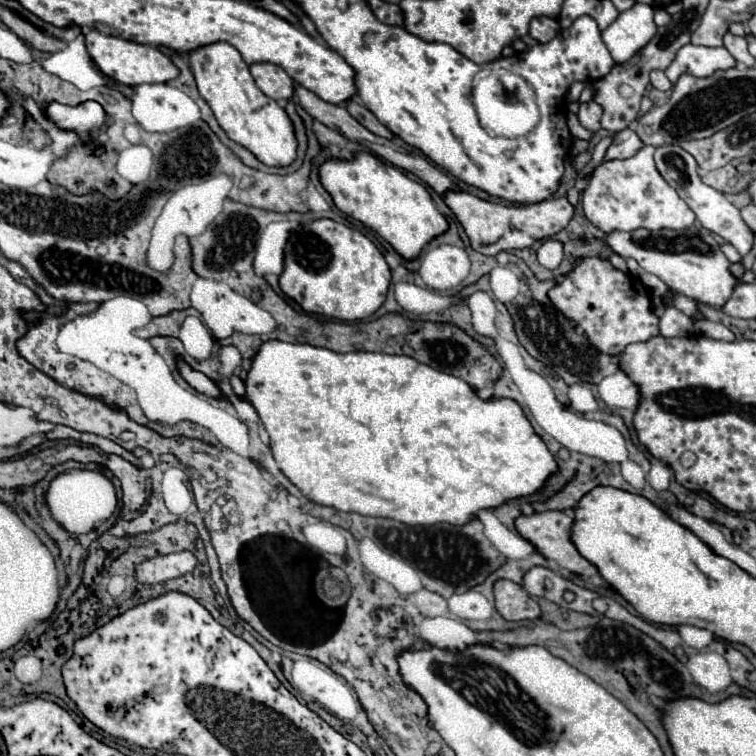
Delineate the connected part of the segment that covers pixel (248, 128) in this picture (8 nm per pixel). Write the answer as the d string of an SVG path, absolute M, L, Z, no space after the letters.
M219 41L197 47L189 51L189 65L201 97L207 101L221 129L231 141L249 149L265 165L285 167L295 161L297 141L293 123L289 121L285 109L255 85L253 77L249 75L247 63L233 45Z

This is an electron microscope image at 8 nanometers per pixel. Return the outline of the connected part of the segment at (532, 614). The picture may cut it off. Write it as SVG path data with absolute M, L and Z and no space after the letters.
M497 581L495 583L495 607L499 615L507 621L523 621L523 619L539 619L541 611L537 601L523 591L521 585L513 581Z

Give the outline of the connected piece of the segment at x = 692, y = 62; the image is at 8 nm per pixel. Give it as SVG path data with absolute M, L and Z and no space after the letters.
M687 43L677 51L677 57L665 69L665 75L671 83L677 83L683 73L703 79L707 75L713 75L715 71L725 71L731 67L735 67L735 59L725 47L699 47Z

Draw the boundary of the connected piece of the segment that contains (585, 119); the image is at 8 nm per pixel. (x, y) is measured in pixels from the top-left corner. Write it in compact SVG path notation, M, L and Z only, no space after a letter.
M589 101L589 103L581 103L577 117L579 117L579 123L581 123L585 129L597 131L597 129L601 127L601 125L599 125L601 113L603 113L603 109L601 109L595 101Z

